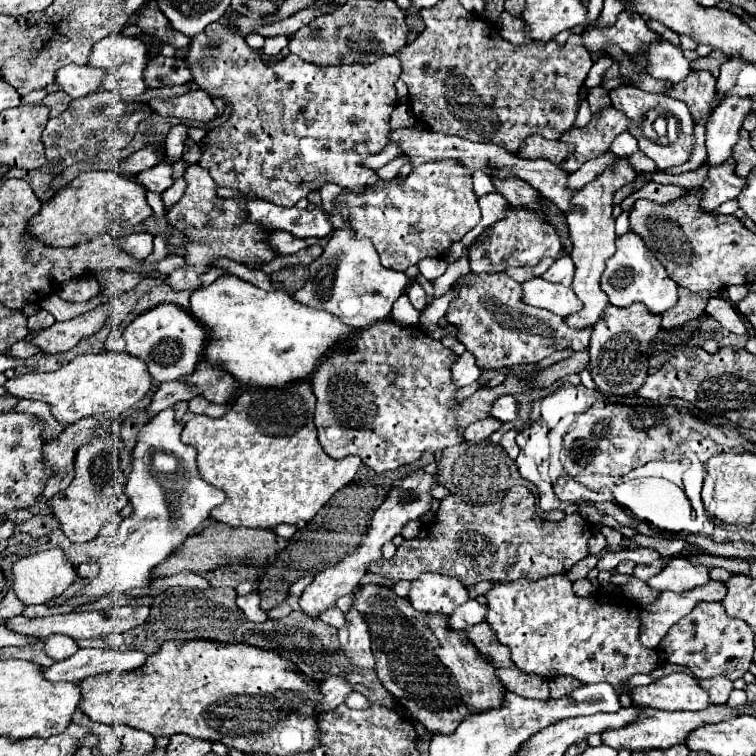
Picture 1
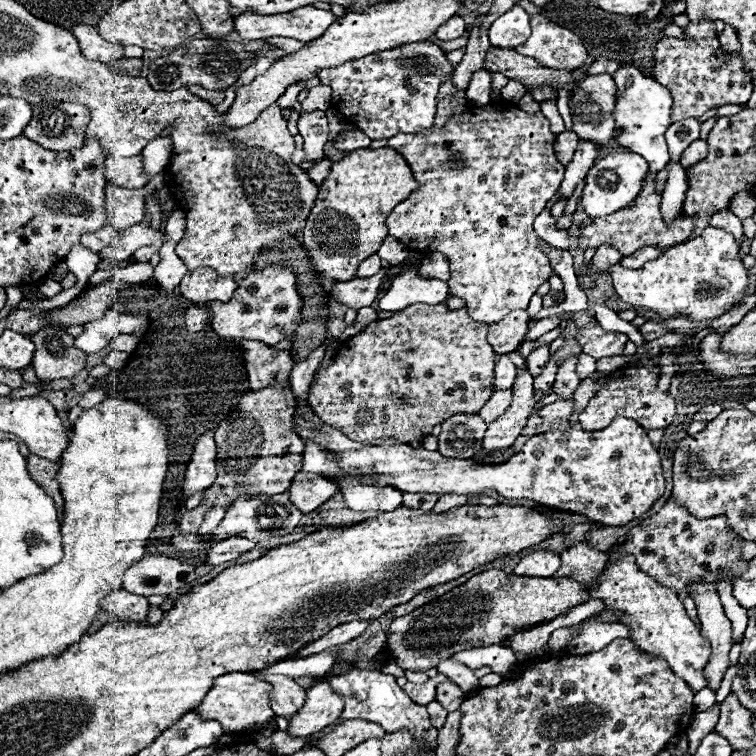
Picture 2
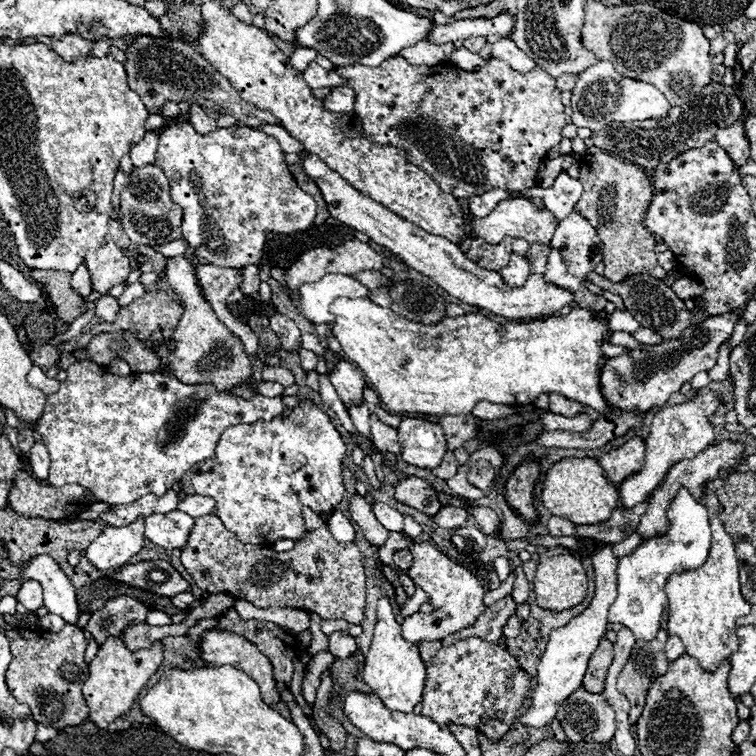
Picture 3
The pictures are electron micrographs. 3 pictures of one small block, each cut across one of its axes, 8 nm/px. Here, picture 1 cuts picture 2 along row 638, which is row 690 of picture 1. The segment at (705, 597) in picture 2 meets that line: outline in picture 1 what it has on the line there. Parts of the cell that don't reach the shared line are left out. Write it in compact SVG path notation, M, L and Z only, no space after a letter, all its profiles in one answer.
M714 676L714 678L706 678L706 680L698 680L698 684L708 690L710 694L710 702L712 704L726 704L730 692L732 692L732 682L724 676Z

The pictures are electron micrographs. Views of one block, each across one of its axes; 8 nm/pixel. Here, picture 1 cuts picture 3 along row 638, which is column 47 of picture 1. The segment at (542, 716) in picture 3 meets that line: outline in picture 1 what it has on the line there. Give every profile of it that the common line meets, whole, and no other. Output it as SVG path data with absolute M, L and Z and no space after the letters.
M60 548L20 558L14 564L12 574L14 590L24 604L46 604L76 580L76 570L64 560Z

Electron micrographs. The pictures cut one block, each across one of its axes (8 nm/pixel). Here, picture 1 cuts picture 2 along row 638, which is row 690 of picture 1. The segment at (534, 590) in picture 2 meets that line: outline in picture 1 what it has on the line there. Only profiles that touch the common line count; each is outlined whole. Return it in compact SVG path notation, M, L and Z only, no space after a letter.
M368 584L360 588L360 592L356 592L354 606L362 616L376 618L376 626L370 626L370 634L372 634L372 654L376 662L376 674L382 686L402 706L406 706L412 718L420 722L428 732L432 734L452 732L466 716L500 706L506 688L494 676L494 666L490 664L488 658L480 656L476 648L472 648L464 632L456 632L446 626L448 618L444 614L416 612L406 598L398 598L390 588L374 584Z

